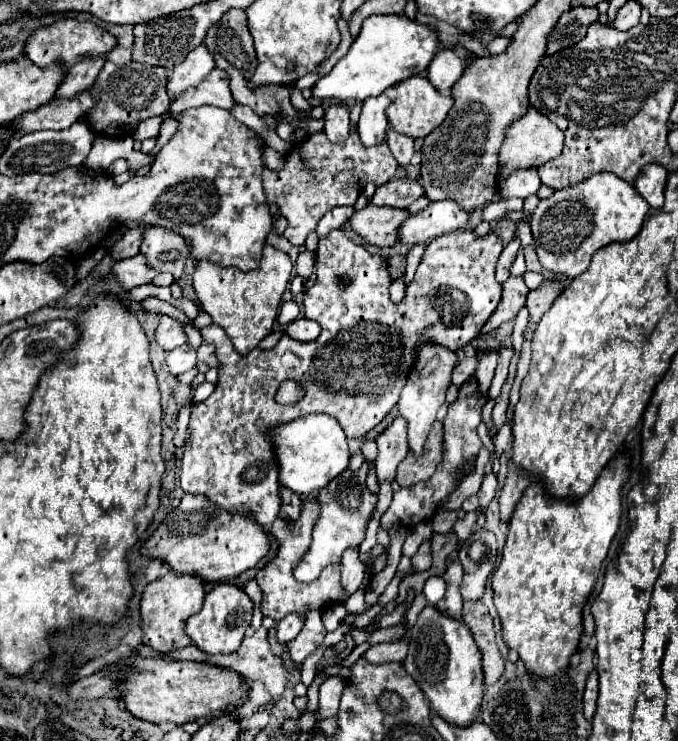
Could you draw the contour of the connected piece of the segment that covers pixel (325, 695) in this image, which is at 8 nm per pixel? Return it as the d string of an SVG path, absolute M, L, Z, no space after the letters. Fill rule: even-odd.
M334 676L334 678L330 678L328 682L324 682L320 686L320 702L318 702L318 710L314 712L314 718L318 722L336 716L338 704L340 704L340 696L342 696L342 690L344 690L345 685L346 682L343 678Z

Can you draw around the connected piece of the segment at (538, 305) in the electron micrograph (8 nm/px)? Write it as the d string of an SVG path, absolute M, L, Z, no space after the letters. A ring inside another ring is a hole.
M560 276L556 280L544 280L540 284L540 288L536 290L530 290L528 292L528 300L526 300L526 308L530 312L530 318L528 318L528 326L524 330L524 348L522 348L522 360L520 360L520 368L526 364L526 360L530 358L530 338L532 338L532 332L538 324L538 320L542 318L542 314L550 308L550 304L556 300L556 296L564 290L566 286L566 278Z

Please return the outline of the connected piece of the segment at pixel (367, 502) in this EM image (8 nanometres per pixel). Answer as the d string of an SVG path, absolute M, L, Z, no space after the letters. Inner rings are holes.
M362 464L358 472L346 470L342 476L334 478L326 488L320 490L318 498L322 502L322 512L320 512L320 518L314 526L310 548L308 548L306 556L302 556L302 560L294 568L294 578L296 580L300 580L300 582L316 580L318 574L328 564L340 562L346 548L358 548L362 544L370 514L376 506L376 494L372 494L366 486L368 470L370 470L368 464Z

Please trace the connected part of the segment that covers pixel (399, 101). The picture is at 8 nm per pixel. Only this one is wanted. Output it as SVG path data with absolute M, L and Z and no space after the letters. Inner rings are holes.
M412 76L410 80L396 84L396 100L386 108L386 118L390 122L390 128L396 128L398 134L410 138L426 138L434 128L438 128L438 124L442 124L450 108L452 98L442 96L424 76Z

